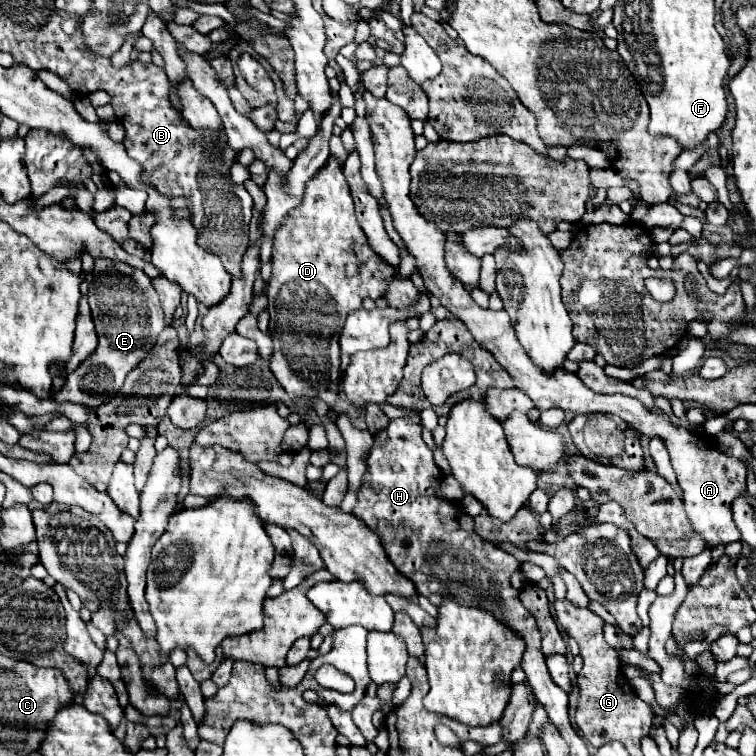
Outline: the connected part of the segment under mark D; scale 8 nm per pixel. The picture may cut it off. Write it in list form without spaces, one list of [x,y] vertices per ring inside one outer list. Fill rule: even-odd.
[[[328,160],[328,164],[318,172],[318,176],[314,176],[308,184],[306,184],[306,192],[304,192],[304,198],[302,198],[302,204],[298,208],[294,208],[286,222],[278,228],[278,232],[274,234],[274,254],[272,254],[272,278],[270,282],[266,284],[266,294],[268,294],[268,314],[270,314],[270,338],[274,340],[274,352],[270,356],[270,370],[274,372],[276,380],[284,386],[284,390],[290,394],[290,400],[294,404],[294,408],[312,408],[312,402],[302,402],[302,400],[316,400],[320,398],[322,402],[328,404],[330,410],[334,410],[336,406],[336,396],[340,392],[340,382],[342,382],[342,370],[340,370],[340,344],[338,344],[338,338],[340,338],[340,332],[344,328],[344,322],[346,322],[346,316],[352,312],[352,310],[360,310],[362,308],[362,300],[364,298],[372,298],[372,300],[378,300],[384,292],[386,292],[386,284],[392,280],[394,276],[394,270],[382,262],[382,258],[378,258],[378,254],[368,246],[368,240],[366,240],[366,234],[362,232],[362,228],[358,226],[358,222],[354,220],[354,202],[352,202],[352,196],[350,196],[350,190],[348,190],[348,184],[346,184],[346,178],[342,174],[342,168],[336,160]],[[296,334],[312,334],[312,338],[296,338]]]

